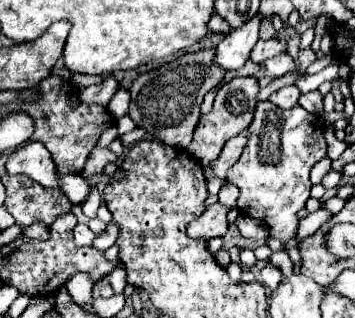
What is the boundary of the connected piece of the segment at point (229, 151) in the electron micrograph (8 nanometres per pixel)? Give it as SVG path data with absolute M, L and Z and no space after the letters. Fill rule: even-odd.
M244 129L244 133L238 133L236 137L226 141L226 145L222 149L222 155L210 165L218 177L226 177L226 171L238 161L240 153L244 151L246 141L248 141L248 129Z

